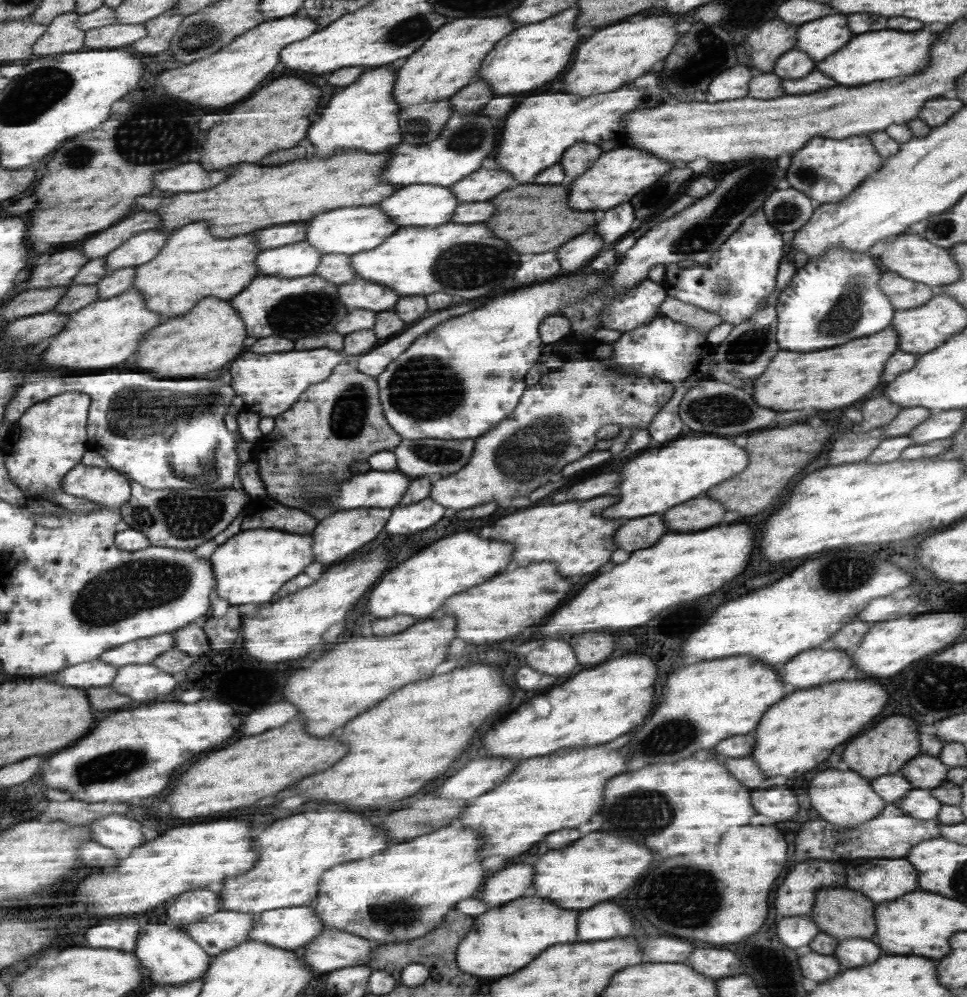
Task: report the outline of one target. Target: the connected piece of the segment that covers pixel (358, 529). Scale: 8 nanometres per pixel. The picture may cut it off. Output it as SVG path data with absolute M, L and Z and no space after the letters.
M356 508L356 510L344 510L336 512L324 520L318 522L314 528L314 562L336 565L342 562L348 554L360 550L364 544L372 542L381 530L386 526L388 516L391 516L390 508Z

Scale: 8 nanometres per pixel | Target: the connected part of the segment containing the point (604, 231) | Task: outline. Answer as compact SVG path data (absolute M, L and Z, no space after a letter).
M632 203L618 204L617 207L604 211L604 217L598 222L600 237L604 244L611 247L634 229L636 215Z

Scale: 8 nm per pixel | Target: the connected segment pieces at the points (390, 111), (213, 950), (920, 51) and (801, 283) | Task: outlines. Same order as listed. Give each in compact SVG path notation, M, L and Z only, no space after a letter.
M387 65L364 70L354 84L334 94L322 108L314 128L310 128L308 140L314 146L314 154L318 158L332 156L338 150L366 150L378 154L390 146L401 144L401 108L394 100L395 84L395 71Z
M220 910L202 921L178 927L188 932L213 957L245 943L257 918L256 914Z
M878 30L854 36L842 52L836 52L834 56L828 56L826 60L816 64L816 70L826 72L832 80L836 80L842 86L858 86L858 84L870 84L874 80L888 80L896 76L908 76L921 72L926 68L928 60L928 46L934 42L936 34L928 30L920 32L896 32L896 30Z
M832 248L822 256L810 258L778 296L775 337L780 348L792 352L828 350L890 327L896 309L890 298L881 292L884 271L886 268L880 268L880 262L868 251Z

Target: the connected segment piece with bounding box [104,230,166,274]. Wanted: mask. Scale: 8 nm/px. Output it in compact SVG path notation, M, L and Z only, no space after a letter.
M140 232L134 234L130 240L122 243L118 248L108 253L106 258L106 272L116 272L122 268L136 268L150 262L166 242L166 234L162 232Z

